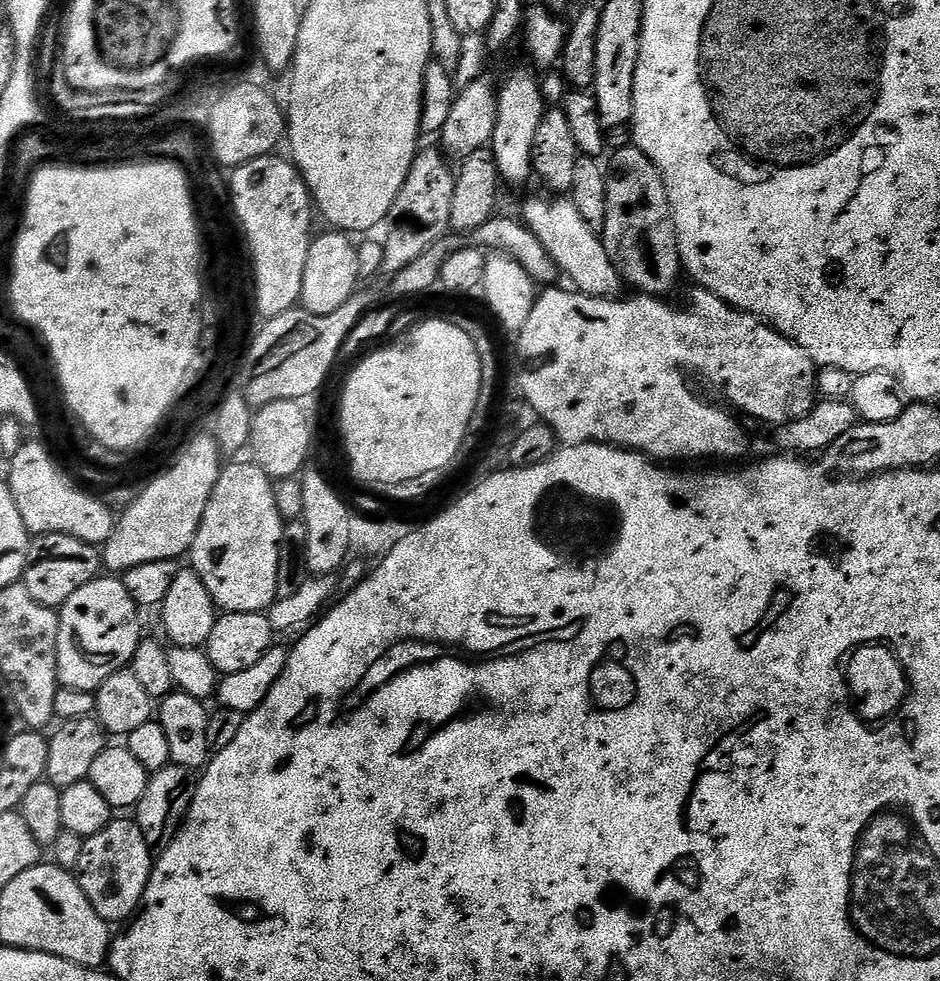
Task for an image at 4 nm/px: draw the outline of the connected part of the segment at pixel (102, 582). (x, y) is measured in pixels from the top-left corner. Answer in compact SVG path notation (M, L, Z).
M101 578L82 586L82 590L70 597L59 609L60 634L59 658L60 682L63 687L95 692L115 672L125 671L142 639L140 616L130 590L123 579Z

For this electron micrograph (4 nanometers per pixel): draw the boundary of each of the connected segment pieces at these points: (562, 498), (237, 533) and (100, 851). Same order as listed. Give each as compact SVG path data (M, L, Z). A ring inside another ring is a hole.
M552 484L540 492L540 500L532 508L532 536L552 556L564 560L571 568L577 568L590 586L596 585L598 569L616 548L624 528L624 515L616 504L600 500L600 496L588 496L572 484Z
M232 462L232 464L223 469L216 483L216 488L212 492L210 502L206 506L206 514L200 523L198 534L192 543L192 550L190 553L190 567L193 572L197 572L202 578L202 582L206 582L206 590L210 590L212 600L216 603L217 609L224 612L262 612L267 613L269 608L276 603L278 593L276 591L280 588L280 544L285 543L286 540L286 521L282 518L282 514L278 508L278 502L274 498L274 481L272 477L268 476L261 470L259 464L249 462L249 464L236 464L240 462Z
M113 819L111 824L107 824L94 837L93 844L96 845L87 849L86 863L78 876L82 890L86 898L90 898L94 910L98 910L102 919L109 922L128 922L137 915L144 902L144 892L152 878L153 849L144 837L140 825L128 820Z

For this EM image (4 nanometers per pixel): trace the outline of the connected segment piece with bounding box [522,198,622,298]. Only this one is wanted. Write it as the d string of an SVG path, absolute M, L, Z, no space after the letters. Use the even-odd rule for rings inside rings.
M548 198L552 200L528 200L524 204L522 220L528 229L537 236L537 240L545 247L549 258L556 264L564 276L568 275L585 296L602 296L612 298L622 288L620 272L610 262L604 249L603 239L597 229L578 214L578 206L574 206L568 198Z

